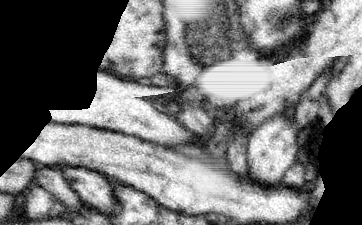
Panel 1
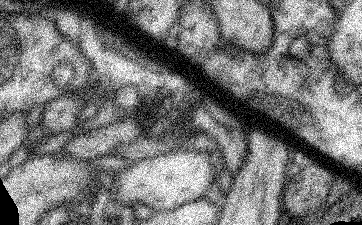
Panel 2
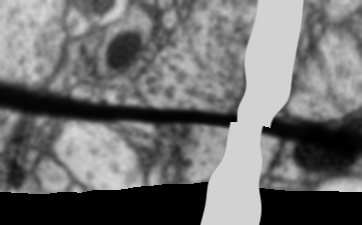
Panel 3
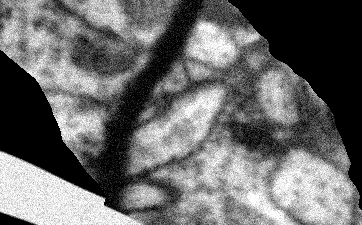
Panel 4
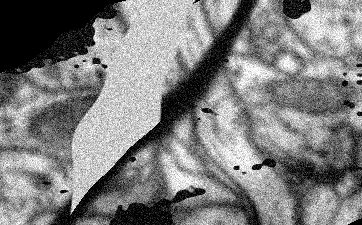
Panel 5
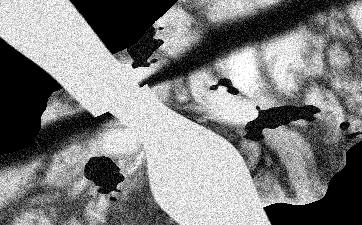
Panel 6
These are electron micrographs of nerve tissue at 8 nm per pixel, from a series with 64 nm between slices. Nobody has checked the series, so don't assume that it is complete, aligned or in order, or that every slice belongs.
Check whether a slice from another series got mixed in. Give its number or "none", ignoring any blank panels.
3

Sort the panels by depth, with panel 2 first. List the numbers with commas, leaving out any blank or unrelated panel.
2, 6, 5, 1, 4

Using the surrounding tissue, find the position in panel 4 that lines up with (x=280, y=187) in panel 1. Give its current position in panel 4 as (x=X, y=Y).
(x=240, y=51)

